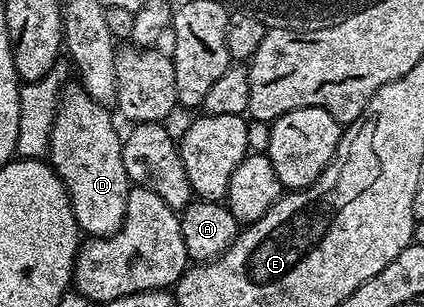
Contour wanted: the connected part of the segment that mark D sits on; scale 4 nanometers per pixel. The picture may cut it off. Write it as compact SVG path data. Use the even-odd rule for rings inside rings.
M81 87L68 88L59 99L55 122L52 123L49 163L55 168L55 174L63 181L73 207L80 230L91 237L111 237L121 227L125 219L125 207L129 182L125 175L123 162L123 142L121 133L115 130L116 118L106 104L91 98Z

